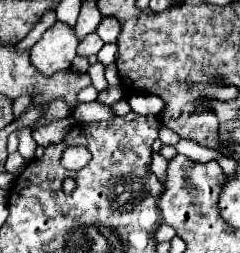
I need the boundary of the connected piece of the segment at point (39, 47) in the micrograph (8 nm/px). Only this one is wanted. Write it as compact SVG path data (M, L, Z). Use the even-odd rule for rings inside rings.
M60 20L48 28L42 38L30 50L30 62L42 74L54 74L58 70L70 68L78 48L76 30Z

